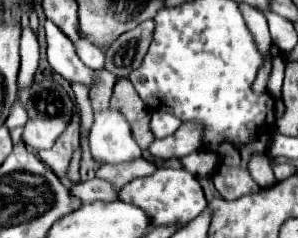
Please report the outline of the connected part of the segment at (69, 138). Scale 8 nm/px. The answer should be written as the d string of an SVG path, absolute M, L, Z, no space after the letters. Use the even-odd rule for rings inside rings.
M75 112L71 124L67 126L67 130L63 132L63 136L55 142L55 146L51 150L43 150L39 152L39 158L59 176L67 176L69 170L69 162L73 158L73 152L79 148L79 112Z

